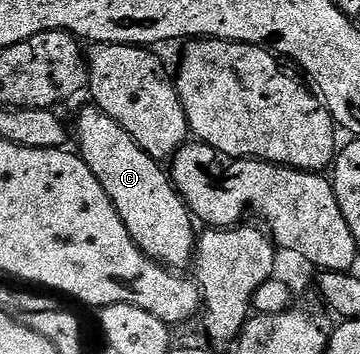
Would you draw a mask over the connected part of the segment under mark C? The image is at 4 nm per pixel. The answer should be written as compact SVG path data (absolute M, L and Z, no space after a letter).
M88 108L77 117L76 148L79 150L79 156L87 163L87 167L91 167L91 175L99 179L103 191L107 191L115 211L119 211L119 219L123 219L123 227L127 227L137 248L150 261L170 271L184 270L184 265L188 261L190 264L195 257L195 232L193 233L195 218L174 187L172 176L166 170L164 173L159 162L151 155L147 155L147 151L143 151L143 147L139 147L139 143L135 143L135 139L131 139L131 135L127 135L127 131L119 127L119 123L115 123L115 119L107 116L102 109Z

